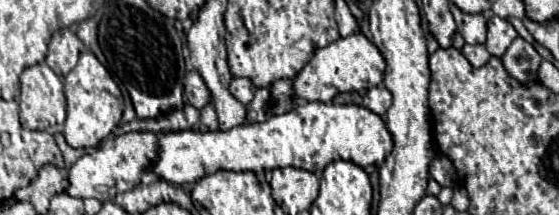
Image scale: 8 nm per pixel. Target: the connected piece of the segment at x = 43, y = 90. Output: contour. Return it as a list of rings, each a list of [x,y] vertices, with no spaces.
[[[43,63],[21,73],[21,125],[25,129],[61,127],[65,121],[65,95],[61,79]]]

